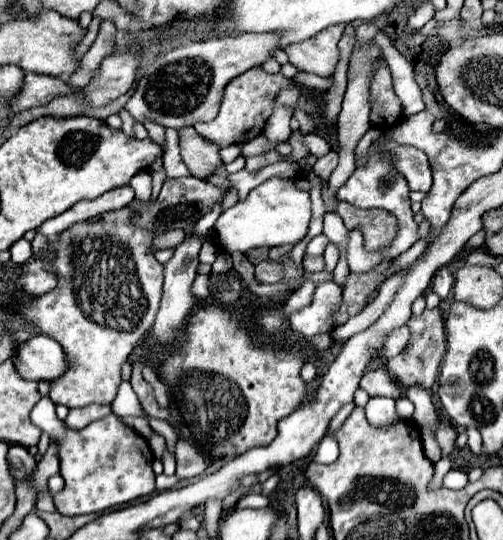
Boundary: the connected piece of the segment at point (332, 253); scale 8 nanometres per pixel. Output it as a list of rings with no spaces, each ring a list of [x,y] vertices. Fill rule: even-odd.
[[[330,244],[326,250],[324,250],[324,270],[326,272],[332,272],[336,268],[336,262],[338,262],[338,248],[334,244]]]

